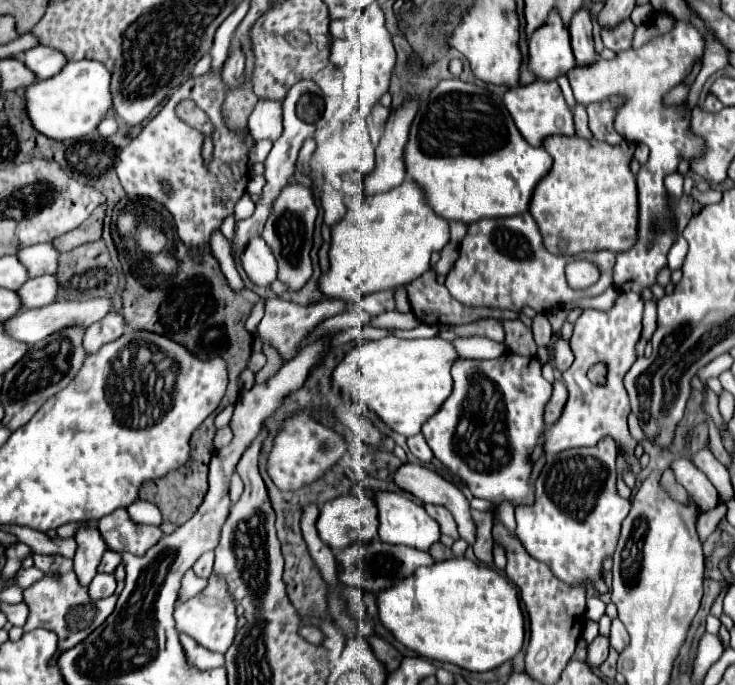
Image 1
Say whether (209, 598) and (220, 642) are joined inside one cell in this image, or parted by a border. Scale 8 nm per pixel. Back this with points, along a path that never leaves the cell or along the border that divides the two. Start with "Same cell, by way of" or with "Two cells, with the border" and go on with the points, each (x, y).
Same cell, by way of (211, 643)

